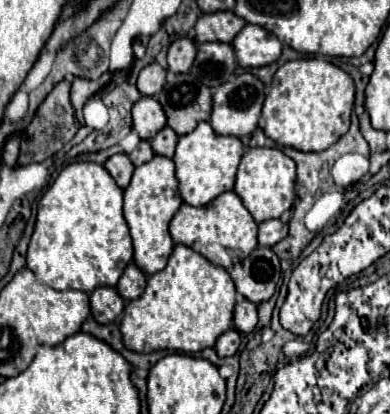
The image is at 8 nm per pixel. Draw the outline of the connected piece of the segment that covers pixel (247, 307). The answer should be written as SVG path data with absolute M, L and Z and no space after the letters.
M237 296L235 312L233 312L233 328L241 334L249 334L257 326L257 306L251 304L247 298Z

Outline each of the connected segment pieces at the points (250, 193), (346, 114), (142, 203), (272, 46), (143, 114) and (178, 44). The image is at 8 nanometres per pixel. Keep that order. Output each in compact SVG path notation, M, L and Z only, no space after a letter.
M247 148L235 176L233 192L241 198L243 206L251 212L257 224L281 218L291 210L295 200L295 162L279 148Z
M303 58L285 62L273 76L273 82L269 86L269 92L263 102L261 118L265 120L263 132L267 138L271 138L279 146L291 146L299 152L321 152L327 150L331 144L335 144L351 124L351 110L355 100L355 86L347 72L333 66L331 62L325 62L323 58Z
M153 156L153 160L135 168L131 184L123 190L123 216L133 238L133 262L145 276L153 276L163 270L173 252L175 244L169 236L169 222L179 206L181 198L177 190L175 164L171 158Z
M245 24L231 42L231 48L235 48L235 60L241 68L261 68L281 56L283 44L265 28Z
M139 98L135 102L135 108L131 110L131 118L131 128L139 134L141 140L153 140L155 134L167 126L163 108L153 98Z
M179 38L169 46L167 52L167 70L173 74L185 74L189 72L193 60L195 60L197 46L191 38Z

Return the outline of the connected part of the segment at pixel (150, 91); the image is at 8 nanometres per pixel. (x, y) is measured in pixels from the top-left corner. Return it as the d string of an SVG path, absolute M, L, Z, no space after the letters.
M149 64L139 72L137 88L141 96L155 96L163 90L165 84L165 70L159 64Z

